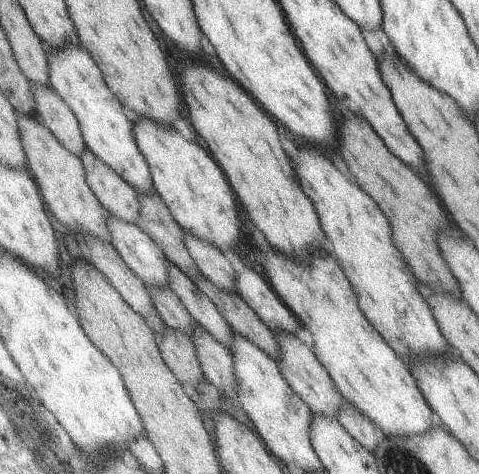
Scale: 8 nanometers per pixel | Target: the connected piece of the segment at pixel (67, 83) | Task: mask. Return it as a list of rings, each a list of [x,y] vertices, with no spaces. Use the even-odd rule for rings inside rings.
[[[66,43],[55,49],[47,49],[48,84],[61,96],[78,119],[85,148],[133,186],[138,194],[156,193],[149,166],[135,141],[131,114],[112,94],[94,59],[79,43]]]

